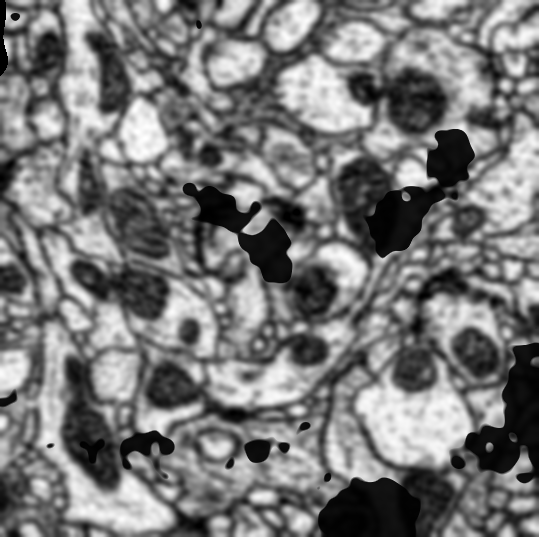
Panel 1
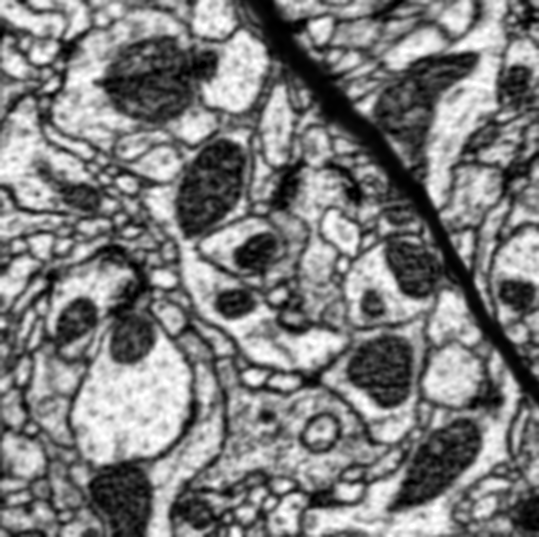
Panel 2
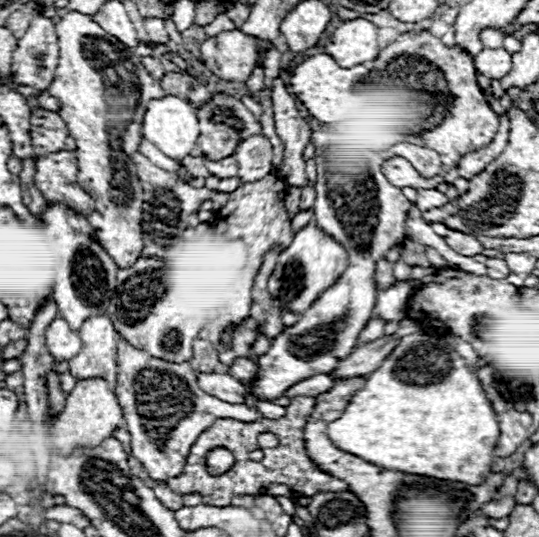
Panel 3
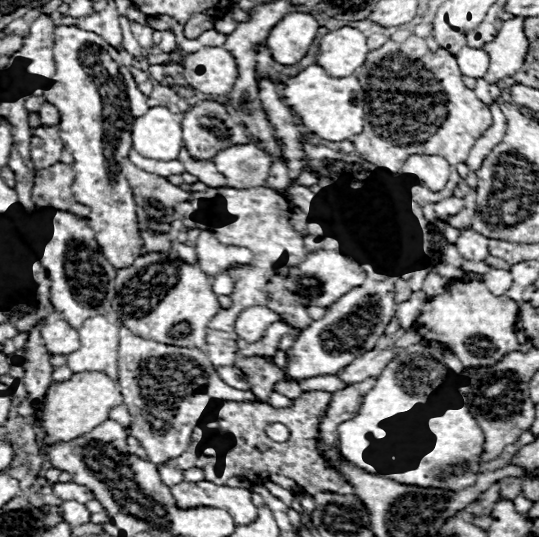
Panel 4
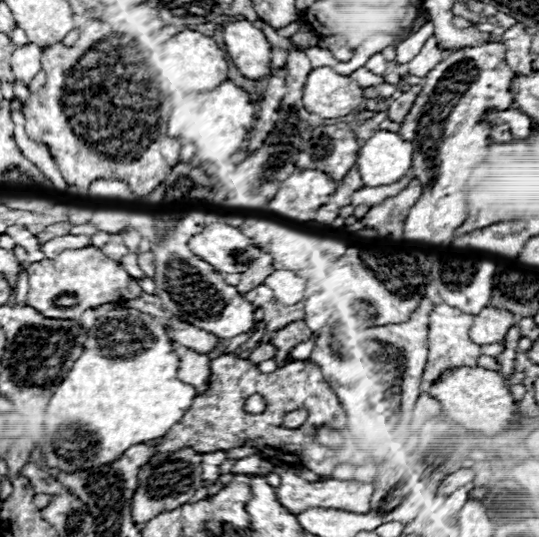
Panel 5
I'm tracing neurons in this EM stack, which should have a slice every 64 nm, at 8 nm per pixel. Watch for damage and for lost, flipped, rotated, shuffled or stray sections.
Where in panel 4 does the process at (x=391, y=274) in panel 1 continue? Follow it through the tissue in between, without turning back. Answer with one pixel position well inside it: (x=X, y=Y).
(x=403, y=294)

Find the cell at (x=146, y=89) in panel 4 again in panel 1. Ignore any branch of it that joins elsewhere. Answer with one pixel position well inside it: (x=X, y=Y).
(x=142, y=61)

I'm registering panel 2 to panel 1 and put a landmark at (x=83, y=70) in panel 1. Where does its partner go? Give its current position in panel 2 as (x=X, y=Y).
(x=463, y=97)

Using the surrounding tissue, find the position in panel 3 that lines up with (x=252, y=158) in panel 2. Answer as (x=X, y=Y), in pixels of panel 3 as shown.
(x=317, y=160)

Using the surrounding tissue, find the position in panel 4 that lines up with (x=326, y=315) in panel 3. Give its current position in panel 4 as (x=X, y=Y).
(x=350, y=315)

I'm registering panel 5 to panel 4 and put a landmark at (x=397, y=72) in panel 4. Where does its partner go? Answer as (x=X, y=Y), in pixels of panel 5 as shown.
(x=117, y=58)

